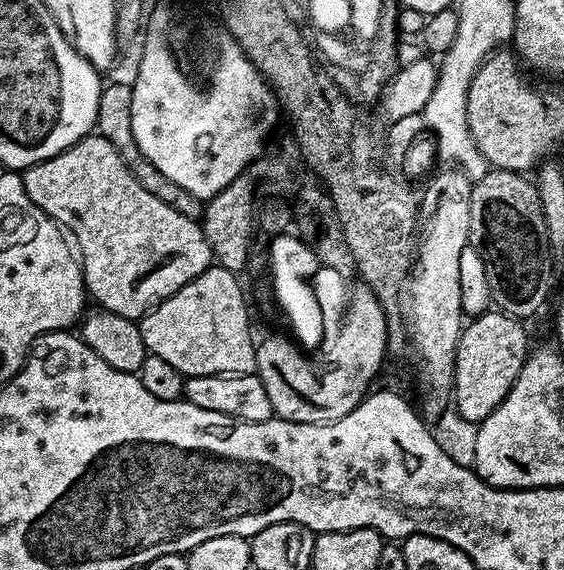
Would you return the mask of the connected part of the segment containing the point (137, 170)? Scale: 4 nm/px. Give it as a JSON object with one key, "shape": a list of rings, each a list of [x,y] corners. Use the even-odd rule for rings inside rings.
{"shape":[[[110,81],[103,86],[100,93],[96,131],[108,141],[112,141],[116,153],[120,153],[127,169],[140,181],[140,185],[144,185],[144,189],[148,189],[148,193],[152,193],[152,197],[160,197],[160,201],[164,201],[164,205],[176,209],[176,213],[184,213],[184,217],[189,219],[198,219],[203,214],[203,200],[197,199],[192,193],[188,193],[188,189],[180,189],[180,185],[176,185],[176,181],[164,177],[164,173],[160,173],[160,169],[156,169],[156,165],[152,165],[152,161],[148,161],[148,157],[144,157],[140,153],[140,149],[136,145],[136,137],[132,137],[131,85]]]}

